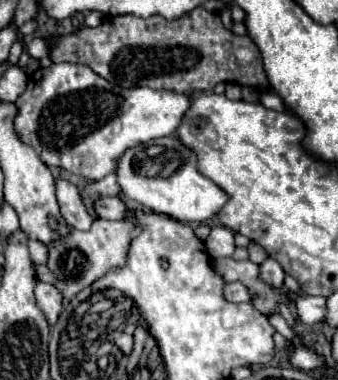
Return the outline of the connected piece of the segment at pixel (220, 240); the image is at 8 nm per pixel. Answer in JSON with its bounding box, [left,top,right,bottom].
[205,225,235,259]

